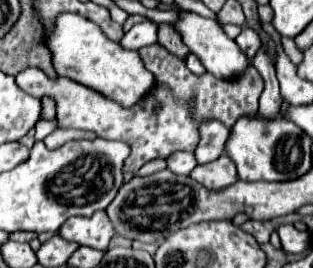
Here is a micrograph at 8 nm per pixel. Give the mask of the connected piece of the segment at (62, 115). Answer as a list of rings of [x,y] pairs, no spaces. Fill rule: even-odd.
[[[160,44],[142,48],[140,56],[146,68],[156,76],[160,86],[152,90],[148,98],[142,98],[132,108],[122,108],[120,104],[114,104],[108,98],[104,100],[104,96],[96,94],[96,90],[86,88],[69,78],[50,80],[38,68],[26,68],[20,74],[16,74],[16,84],[30,96],[38,96],[38,98],[49,96],[54,99],[58,128],[92,130],[96,132],[96,136],[108,140],[124,140],[126,144],[130,144],[132,152],[124,164],[126,172],[136,172],[152,158],[168,158],[176,150],[194,150],[200,138],[198,136],[200,118],[218,118],[228,128],[232,128],[232,124],[242,114],[252,116],[258,112],[258,98],[264,88],[264,82],[254,68],[248,68],[248,74],[242,74],[234,80],[220,80],[210,76],[208,72],[204,76],[194,76],[188,70],[185,60],[170,54]],[[190,96],[196,96],[194,114],[190,114],[190,106],[188,106]]]

